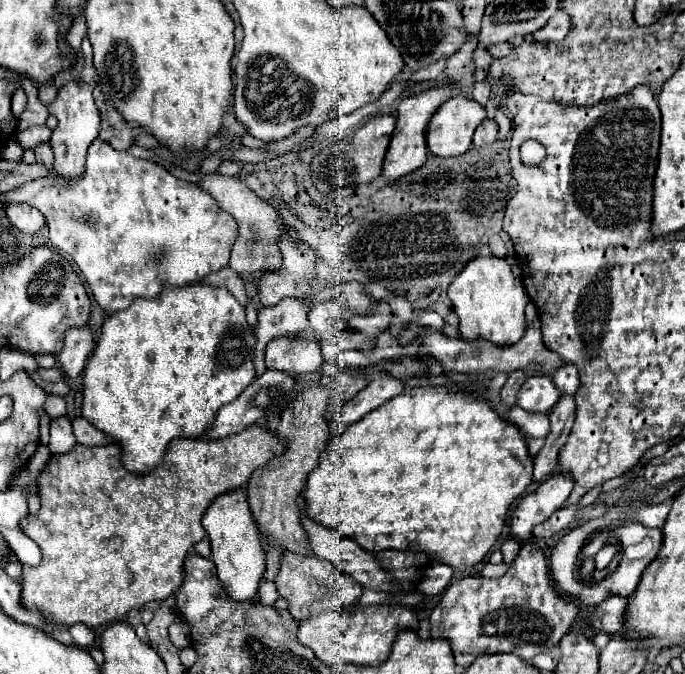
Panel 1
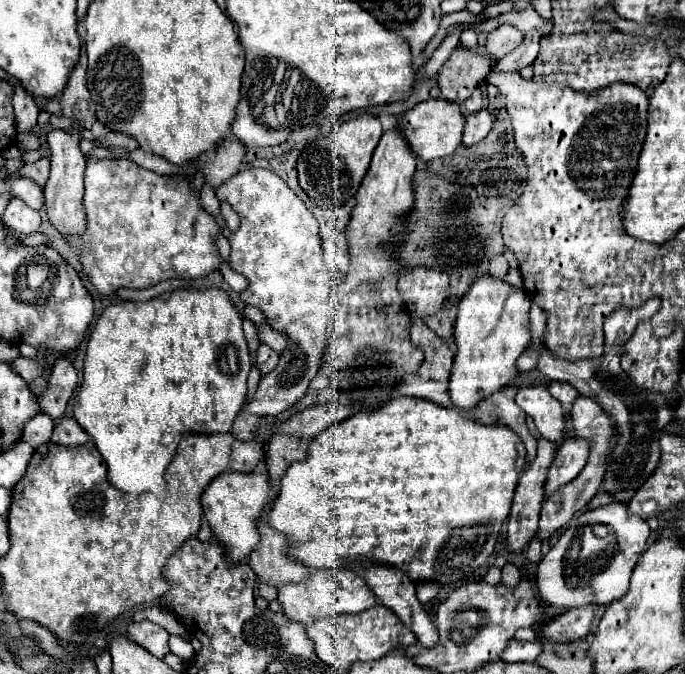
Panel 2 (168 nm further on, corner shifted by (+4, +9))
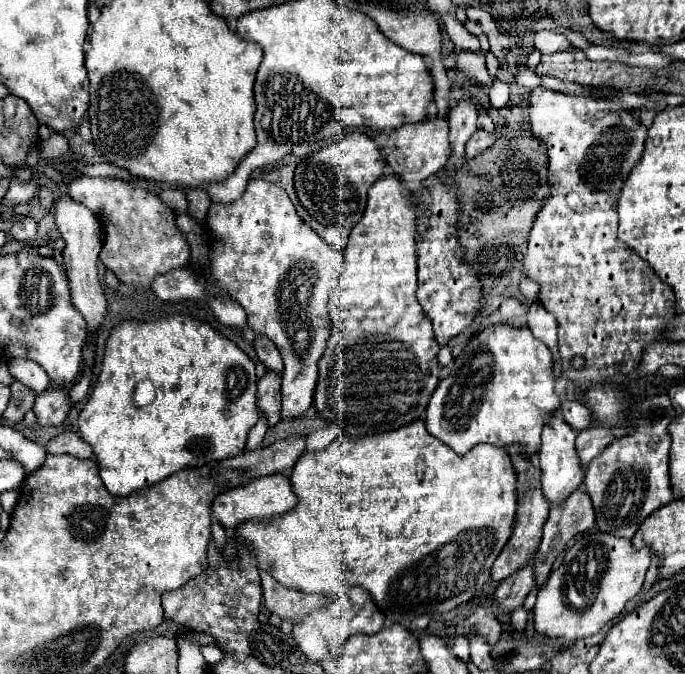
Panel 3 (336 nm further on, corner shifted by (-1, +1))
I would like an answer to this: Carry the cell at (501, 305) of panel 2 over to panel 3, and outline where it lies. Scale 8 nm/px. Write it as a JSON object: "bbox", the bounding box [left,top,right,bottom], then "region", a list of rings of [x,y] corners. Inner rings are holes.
{"bbox":[427,323,561,455],"region":[[[509,323],[489,325],[469,339],[463,353],[455,357],[451,373],[437,385],[427,407],[427,431],[459,455],[469,451],[475,443],[491,443],[497,447],[519,443],[523,445],[523,453],[533,455],[541,445],[539,437],[545,425],[545,415],[555,411],[561,403],[553,391],[553,383],[555,375],[551,351],[545,343],[533,337],[529,327],[513,327]]]}

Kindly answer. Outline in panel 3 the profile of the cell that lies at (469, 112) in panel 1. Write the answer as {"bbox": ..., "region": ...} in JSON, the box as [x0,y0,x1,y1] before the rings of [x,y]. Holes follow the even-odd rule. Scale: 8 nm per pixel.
{"bbox":[385,117,451,183],"region":[[[431,117],[421,123],[407,123],[395,131],[391,131],[389,141],[385,145],[385,159],[389,167],[405,181],[405,183],[417,183],[427,179],[429,175],[437,173],[445,167],[445,163],[451,157],[451,143],[447,139],[449,121],[445,117]]]}

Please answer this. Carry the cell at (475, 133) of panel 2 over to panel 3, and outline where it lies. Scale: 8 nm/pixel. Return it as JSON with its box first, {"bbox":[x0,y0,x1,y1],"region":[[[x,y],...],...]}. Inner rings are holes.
{"bbox":[465,129,495,157],"region":[[[477,129],[475,135],[471,135],[471,139],[467,141],[465,153],[467,153],[467,157],[475,157],[477,153],[489,149],[493,143],[495,143],[495,133],[489,133],[489,131]]]}

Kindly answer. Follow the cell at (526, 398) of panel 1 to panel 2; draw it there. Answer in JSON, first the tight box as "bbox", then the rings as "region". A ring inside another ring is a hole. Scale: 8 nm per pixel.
{"bbox":[516,385,568,443],"region":[[[542,385],[524,387],[516,395],[516,403],[530,415],[536,423],[536,431],[540,439],[550,443],[562,443],[568,433],[564,407],[548,395],[548,389]]]}

